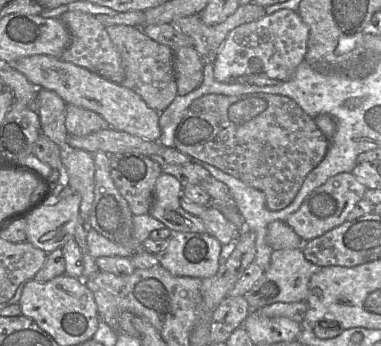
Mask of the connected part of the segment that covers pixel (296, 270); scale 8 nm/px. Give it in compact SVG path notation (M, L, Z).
M301 248L273 250L270 264L265 270L263 277L245 294L249 305L249 313L256 312L273 303L307 301L310 278L321 269L322 267L313 264L305 258Z

